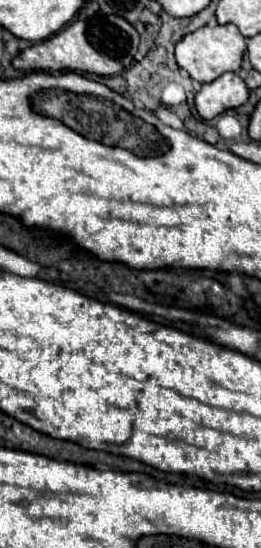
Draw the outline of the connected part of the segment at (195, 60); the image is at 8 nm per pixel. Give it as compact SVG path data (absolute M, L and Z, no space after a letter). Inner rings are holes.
M233 24L217 25L217 27L201 27L189 35L185 35L175 47L175 59L179 67L183 67L191 79L199 83L211 83L227 71L239 71L243 55L245 55L245 37Z

